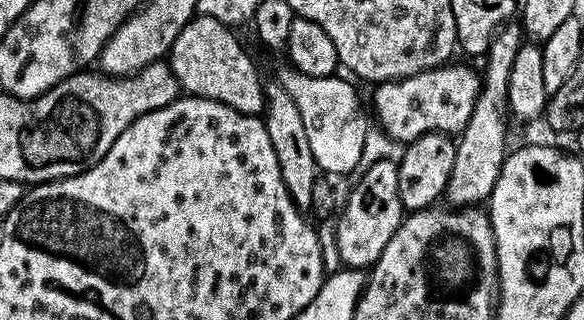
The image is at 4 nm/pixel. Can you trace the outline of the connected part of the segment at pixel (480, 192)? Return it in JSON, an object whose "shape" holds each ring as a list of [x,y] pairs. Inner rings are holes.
{"shape":[[[511,22],[495,34],[490,43],[490,49],[486,51],[484,63],[486,73],[480,76],[478,101],[472,112],[472,118],[466,123],[466,128],[457,137],[456,162],[452,166],[452,174],[448,178],[448,186],[444,193],[445,199],[456,208],[472,208],[487,203],[496,186],[496,178],[500,178],[500,170],[504,166],[508,155],[506,148],[506,116],[508,117],[508,74],[512,74],[512,62],[516,62],[516,54],[524,43],[524,33],[517,23]]]}

